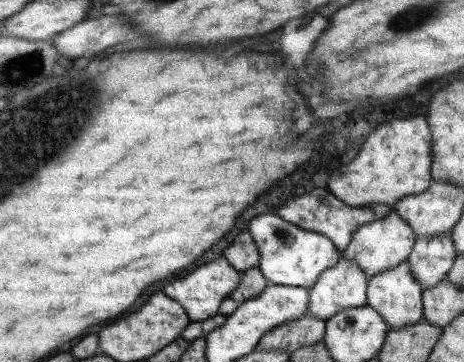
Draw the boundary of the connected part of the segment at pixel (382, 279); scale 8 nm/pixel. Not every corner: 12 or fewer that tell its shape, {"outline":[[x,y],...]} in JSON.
{"outline":[[407,260],[367,279],[366,305],[388,329],[423,318]]}

